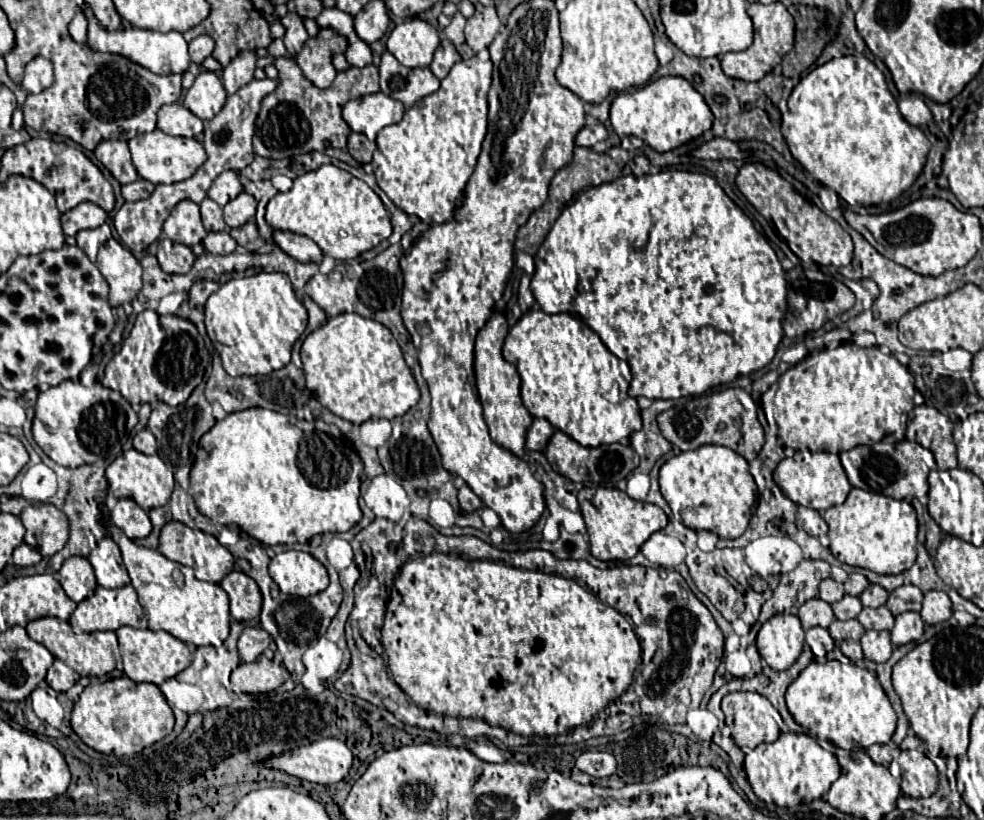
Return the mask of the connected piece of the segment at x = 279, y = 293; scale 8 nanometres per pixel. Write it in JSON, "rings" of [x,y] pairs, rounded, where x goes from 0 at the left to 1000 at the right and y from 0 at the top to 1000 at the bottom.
{"rings":[[[265,330],[253,339],[233,341],[218,359],[214,359],[208,371],[208,398],[233,459],[261,459],[261,456],[273,456],[294,444],[296,424],[312,398],[312,378],[302,366],[296,344],[288,332],[271,334]]]}

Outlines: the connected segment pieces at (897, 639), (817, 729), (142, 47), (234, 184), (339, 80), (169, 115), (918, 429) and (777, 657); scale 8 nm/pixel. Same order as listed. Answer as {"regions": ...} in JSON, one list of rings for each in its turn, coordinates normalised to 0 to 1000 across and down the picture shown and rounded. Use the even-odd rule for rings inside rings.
{"regions":[[[[932,746],[910,751],[910,763],[905,768],[905,780],[910,788],[932,783],[936,776],[938,776],[938,756]]],[[[824,807],[816,822],[812,822],[812,827],[800,839],[798,856],[808,880],[812,880],[824,898],[842,902],[857,915],[901,907],[912,883],[912,871],[889,822],[865,807]]],[[[88,7],[82,10],[88,22],[90,22],[90,44],[88,44],[88,51],[92,54],[95,61],[101,61],[101,63],[115,63],[115,66],[125,66],[127,71],[133,71],[135,76],[147,80],[149,85],[158,88],[158,90],[186,90],[192,78],[194,78],[194,71],[192,71],[192,63],[190,63],[190,51],[186,46],[184,39],[155,39],[155,37],[141,37],[141,34],[127,34],[127,37],[117,37],[117,39],[111,39],[107,34],[101,32],[101,27],[97,27],[97,20],[92,17],[92,12],[88,12]]],[[[231,207],[218,217],[218,222],[212,229],[212,241],[218,244],[223,251],[229,251],[233,244],[237,244],[243,234],[247,234],[247,227],[243,222],[243,212],[239,207]]],[[[279,71],[277,78],[284,85],[284,105],[265,127],[257,166],[257,185],[273,195],[286,195],[312,188],[316,183],[328,185],[334,178],[351,180],[357,156],[349,146],[347,134],[359,117],[365,120],[371,115],[385,112],[385,85],[379,78],[371,83],[357,80],[355,85],[345,88],[340,100],[332,110],[326,110],[306,90],[306,85],[296,71]]],[[[170,127],[160,137],[160,156],[172,166],[198,168],[206,161],[206,149],[186,127]]],[[[930,495],[924,504],[921,537],[934,539],[948,552],[954,573],[973,571],[973,549],[968,541],[968,517],[962,507],[946,495]]],[[[788,749],[773,763],[769,790],[784,815],[800,817],[816,793],[816,776],[818,771],[810,751]]]]}

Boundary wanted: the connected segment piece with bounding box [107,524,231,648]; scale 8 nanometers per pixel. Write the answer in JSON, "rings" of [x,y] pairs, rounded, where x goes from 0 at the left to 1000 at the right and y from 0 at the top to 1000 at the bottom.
{"rings":[[[109,639],[109,644],[123,668],[127,693],[141,724],[141,737],[145,739],[151,768],[168,768],[188,785],[223,790],[233,776],[235,759],[235,751],[231,749],[231,723],[223,720],[223,712],[200,707],[194,693],[170,683],[160,671],[139,666],[115,639]]]}

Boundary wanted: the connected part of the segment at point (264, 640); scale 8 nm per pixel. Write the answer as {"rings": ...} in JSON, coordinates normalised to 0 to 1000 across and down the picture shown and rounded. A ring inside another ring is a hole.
{"rings":[[[251,763],[243,776],[243,802],[247,807],[257,807],[273,788],[275,776],[267,766]]]}

